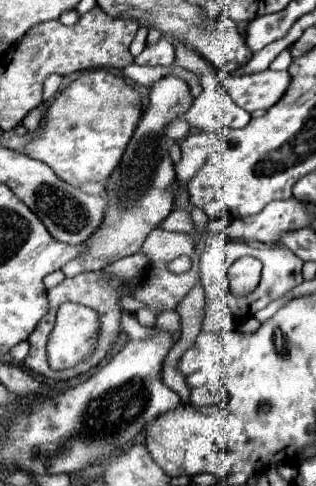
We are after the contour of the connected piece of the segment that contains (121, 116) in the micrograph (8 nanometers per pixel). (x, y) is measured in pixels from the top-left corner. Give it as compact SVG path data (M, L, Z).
M88 70L74 80L50 106L44 130L26 144L26 154L48 164L72 186L88 180L104 182L118 166L140 120L140 94L122 76Z

